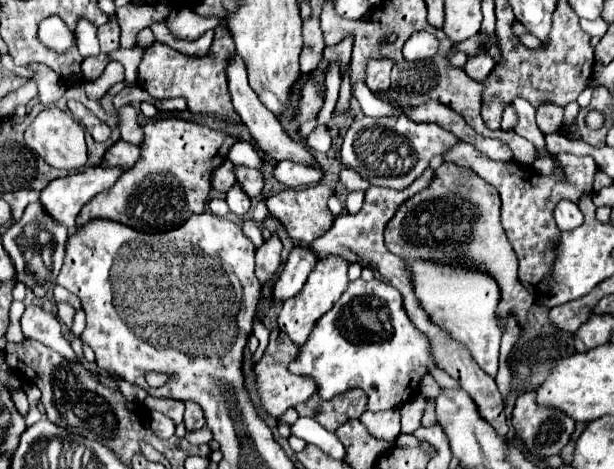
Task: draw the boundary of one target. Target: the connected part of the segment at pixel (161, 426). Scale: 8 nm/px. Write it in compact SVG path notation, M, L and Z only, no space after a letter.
M151 412L151 430L159 438L171 438L175 434L175 424L167 416L161 416L159 412Z

